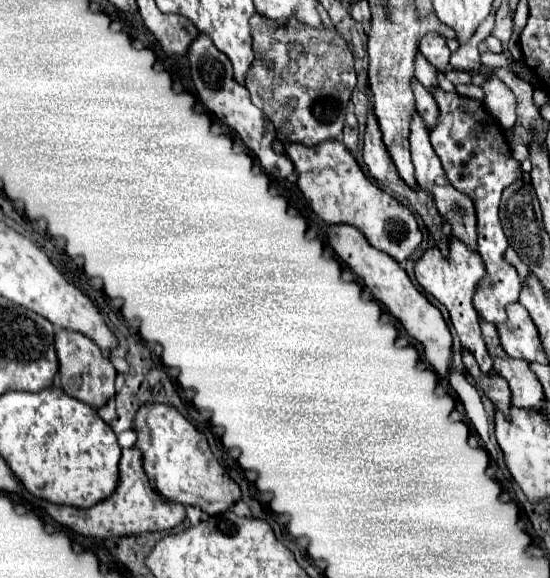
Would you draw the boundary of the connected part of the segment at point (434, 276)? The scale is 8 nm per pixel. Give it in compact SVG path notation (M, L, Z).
M428 238L428 248L426 248L426 252L422 254L422 258L414 266L416 280L418 280L418 284L426 292L430 292L440 304L444 304L448 308L452 326L456 328L462 346L466 346L474 354L476 362L480 364L480 370L482 372L492 372L492 360L490 360L488 350L486 350L486 344L482 340L478 312L472 306L472 296L476 292L476 286L482 280L482 276L486 274L484 262L482 262L482 258L480 258L478 252L470 252L470 248L466 248L462 242L458 242L454 238L448 240L448 250L450 250L450 254L446 258L446 256L440 254L438 246L434 244L434 240Z

